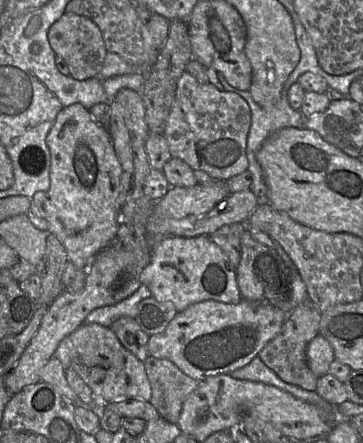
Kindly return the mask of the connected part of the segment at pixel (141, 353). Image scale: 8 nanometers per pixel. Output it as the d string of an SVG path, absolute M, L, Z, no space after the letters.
M121 317L110 329L116 334L123 347L137 359L144 362L150 355L148 352L149 336L142 331L132 317Z

